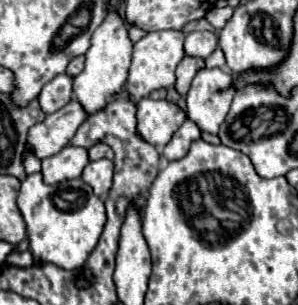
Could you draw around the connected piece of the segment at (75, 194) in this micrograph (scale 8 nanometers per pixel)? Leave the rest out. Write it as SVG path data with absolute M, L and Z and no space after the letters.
M32 173L22 181L18 193L18 209L26 221L30 253L36 263L54 263L62 269L80 269L104 231L104 201L82 179L46 185L42 173Z

